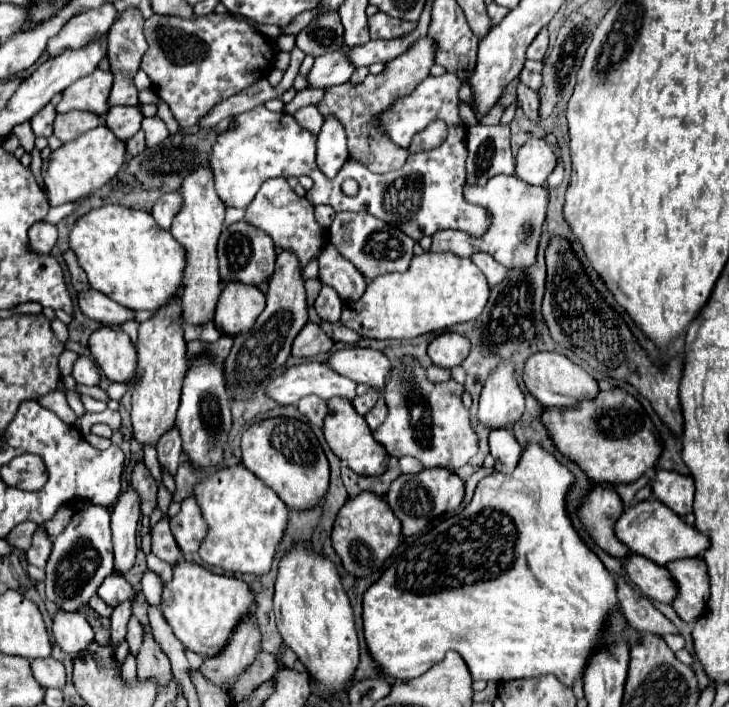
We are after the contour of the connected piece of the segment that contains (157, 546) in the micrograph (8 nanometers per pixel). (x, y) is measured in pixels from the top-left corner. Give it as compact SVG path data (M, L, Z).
M161 517L151 527L151 551L171 565L181 559L181 549L177 547L177 541L169 529L169 517Z

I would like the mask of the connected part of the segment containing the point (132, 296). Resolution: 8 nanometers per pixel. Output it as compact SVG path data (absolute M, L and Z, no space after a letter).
M103 205L99 209L91 209L73 225L69 233L69 247L73 249L79 265L85 269L91 287L127 309L155 311L159 305L165 305L173 295L179 293L179 281L183 277L183 247L171 237L169 231L159 229L151 213L121 205Z

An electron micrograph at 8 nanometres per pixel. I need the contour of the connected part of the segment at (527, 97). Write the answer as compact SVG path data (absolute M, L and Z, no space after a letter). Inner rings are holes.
M523 83L517 85L517 99L519 99L519 105L523 109L523 113L531 119L531 121L537 121L537 111L539 111L539 97L533 89L525 87Z

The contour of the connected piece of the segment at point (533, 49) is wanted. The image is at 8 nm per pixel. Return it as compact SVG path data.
M547 27L541 29L541 33L533 39L533 43L529 45L527 49L527 59L537 59L537 61L543 61L545 53L547 53L547 45L549 45L549 31Z

